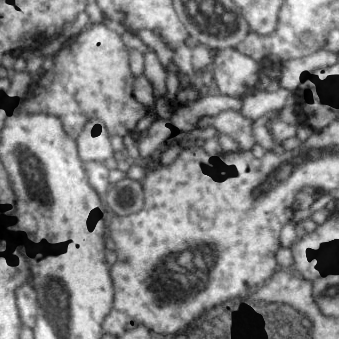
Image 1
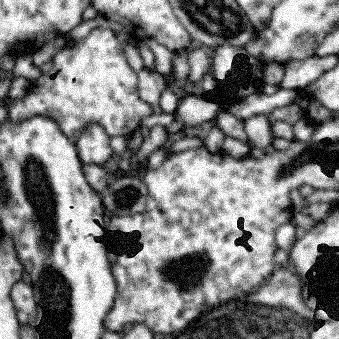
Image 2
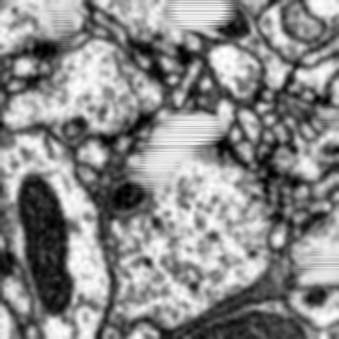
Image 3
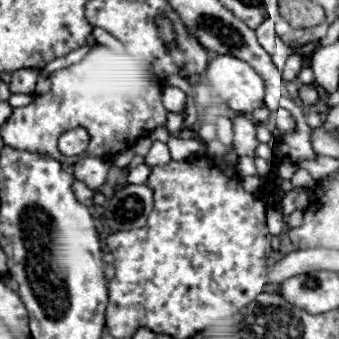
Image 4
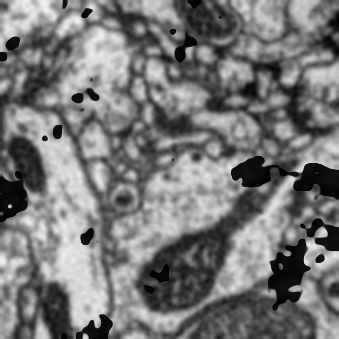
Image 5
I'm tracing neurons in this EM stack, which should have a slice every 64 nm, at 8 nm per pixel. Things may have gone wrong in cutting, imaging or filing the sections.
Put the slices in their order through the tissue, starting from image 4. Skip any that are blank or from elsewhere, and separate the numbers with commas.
4, 3, 2, 1, 5

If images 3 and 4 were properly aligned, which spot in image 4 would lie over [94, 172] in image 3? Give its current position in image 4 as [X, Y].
[93, 188]

